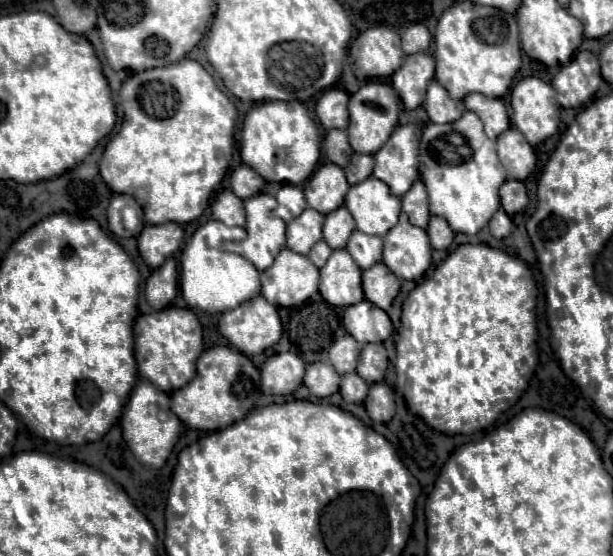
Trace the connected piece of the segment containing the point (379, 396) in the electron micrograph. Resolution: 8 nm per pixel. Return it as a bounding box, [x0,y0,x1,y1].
[364,382,394,422]

